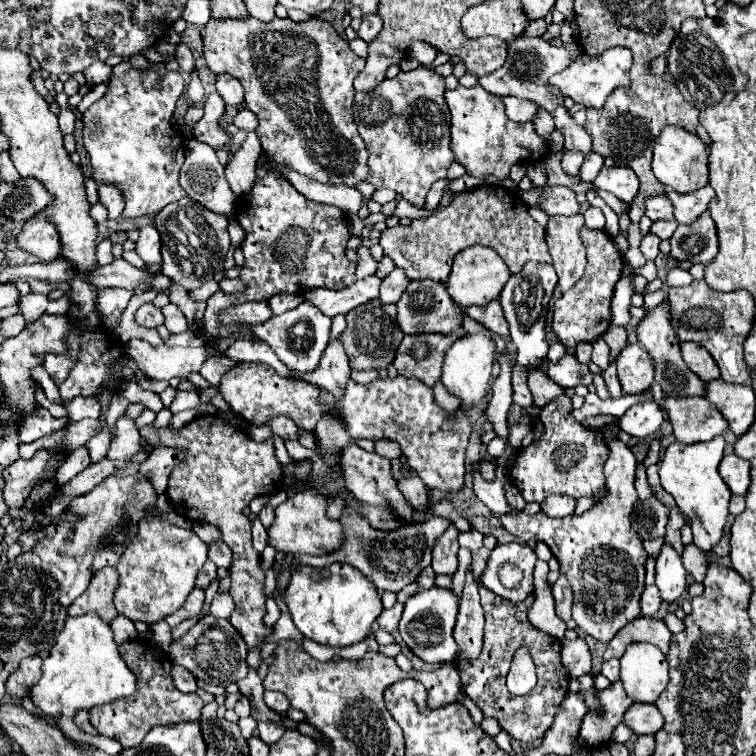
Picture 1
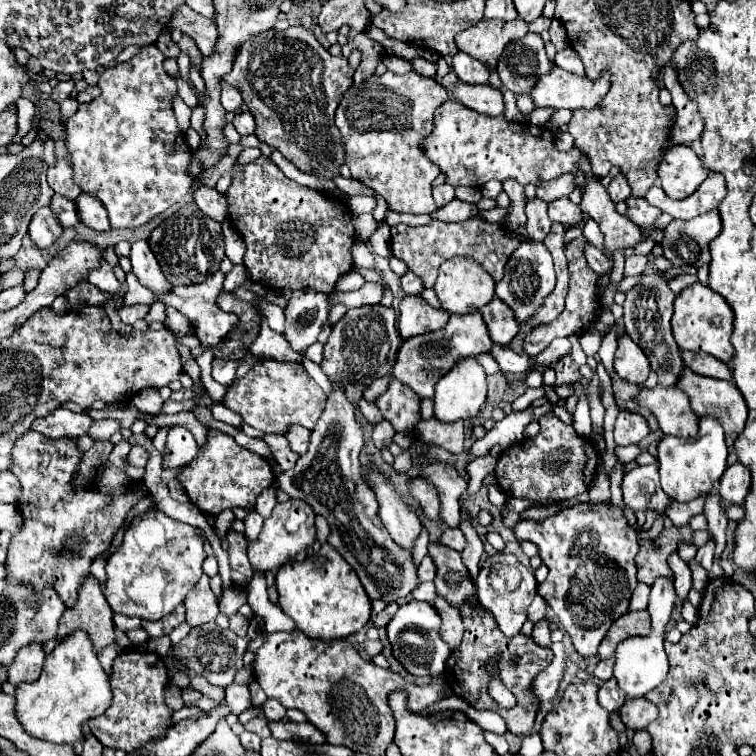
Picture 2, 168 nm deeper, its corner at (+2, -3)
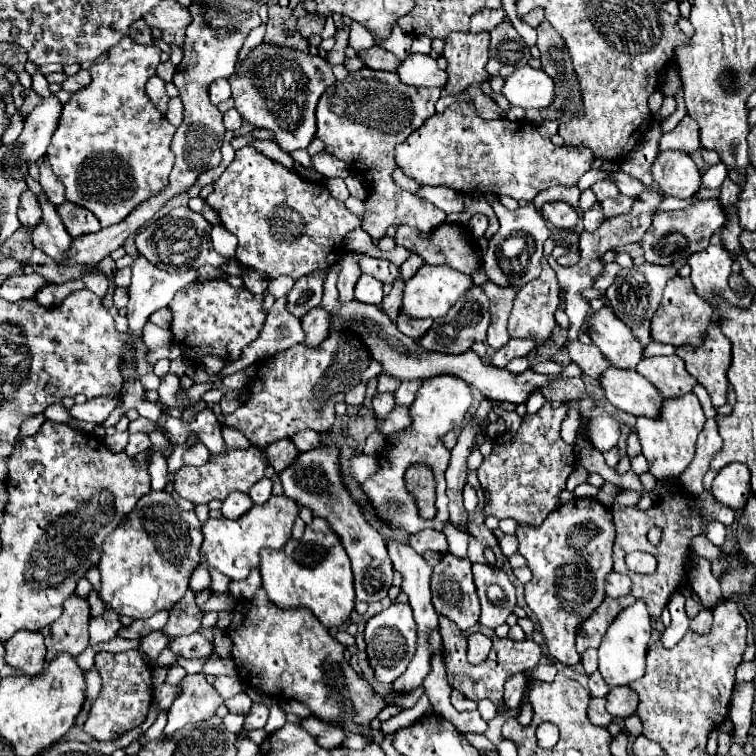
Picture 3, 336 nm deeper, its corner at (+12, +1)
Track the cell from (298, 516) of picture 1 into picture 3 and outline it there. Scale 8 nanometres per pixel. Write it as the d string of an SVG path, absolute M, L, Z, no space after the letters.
M272 495L264 505L256 505L252 507L242 519L208 519L202 525L202 533L204 533L204 543L202 543L202 553L208 559L208 565L218 569L220 573L228 575L230 579L244 579L248 577L250 569L260 565L260 551L270 547L270 549L280 549L284 547L284 543L290 539L292 535L292 527L294 521L300 513L300 507L280 495Z

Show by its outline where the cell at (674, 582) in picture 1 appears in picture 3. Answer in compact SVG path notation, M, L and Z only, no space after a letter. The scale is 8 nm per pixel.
M636 601L612 621L598 647L598 669L610 687L628 685L644 675L650 633L652 633L652 617L648 615L648 607L644 607L644 601Z

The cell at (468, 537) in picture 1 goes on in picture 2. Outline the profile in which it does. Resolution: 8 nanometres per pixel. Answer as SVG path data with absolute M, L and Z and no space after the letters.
M446 529L440 539L438 539L440 545L448 545L452 547L454 551L462 551L466 547L466 539L462 539L462 531L460 529Z

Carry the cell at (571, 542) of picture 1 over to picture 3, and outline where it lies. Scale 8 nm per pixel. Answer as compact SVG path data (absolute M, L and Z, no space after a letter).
M594 497L574 498L552 511L540 527L524 527L524 523L518 525L516 537L520 543L518 551L526 557L532 571L532 581L524 585L524 597L540 621L550 655L566 665L576 665L580 661L580 655L576 653L576 631L580 629L580 623L584 623L584 619L588 619L588 615L592 615L592 611L596 611L596 607L600 607L606 599L606 575L612 571L612 547L616 541L612 511Z

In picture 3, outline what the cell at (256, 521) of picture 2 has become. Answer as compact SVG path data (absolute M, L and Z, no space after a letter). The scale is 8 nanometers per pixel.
M230 493L222 505L222 515L228 519L240 519L242 515L246 515L248 509L252 509L252 501L248 495L242 493Z

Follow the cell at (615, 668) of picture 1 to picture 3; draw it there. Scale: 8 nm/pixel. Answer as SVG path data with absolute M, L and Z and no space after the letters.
M586 649L582 653L582 665L584 665L584 671L588 675L592 675L598 669L598 653L596 653L596 649Z

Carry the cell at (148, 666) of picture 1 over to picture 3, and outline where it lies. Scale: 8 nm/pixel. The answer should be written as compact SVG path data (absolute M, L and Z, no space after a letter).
M138 651L124 653L96 653L96 669L102 675L102 689L94 701L84 731L96 741L116 741L126 731L144 723L152 703L152 667Z

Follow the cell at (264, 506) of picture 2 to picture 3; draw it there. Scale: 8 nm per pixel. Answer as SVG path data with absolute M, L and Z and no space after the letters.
M260 479L252 489L250 489L250 499L252 499L252 503L254 505L262 505L262 503L266 503L268 499L270 499L270 495L272 495L272 481L270 479Z

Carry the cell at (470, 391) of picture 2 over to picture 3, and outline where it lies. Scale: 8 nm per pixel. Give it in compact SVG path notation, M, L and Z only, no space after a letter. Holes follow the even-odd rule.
M440 375L436 379L426 379L422 387L416 393L414 403L410 405L412 415L412 427L400 435L400 439L394 445L386 445L378 457L382 461L380 471L362 483L362 489L368 493L378 517L382 517L390 527L400 527L408 533L418 533L422 529L438 529L442 531L444 521L448 521L448 497L446 497L446 481L444 471L448 467L450 451L438 441L442 435L446 435L450 429L462 425L466 419L468 407L472 405L472 393L468 383L456 379L454 375ZM410 465L426 465L430 467L434 481L436 481L436 517L434 519L420 519L418 509L414 505L412 495L404 487L404 473Z

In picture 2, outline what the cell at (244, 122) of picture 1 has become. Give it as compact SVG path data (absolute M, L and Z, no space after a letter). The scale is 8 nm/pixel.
M238 111L232 125L236 127L236 131L244 137L244 135L252 135L254 129L256 129L256 123L254 123L254 117L248 113L248 111Z

